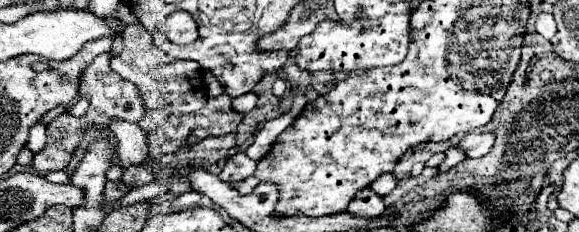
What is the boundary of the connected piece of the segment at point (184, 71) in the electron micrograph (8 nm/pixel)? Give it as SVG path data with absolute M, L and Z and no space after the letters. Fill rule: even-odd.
M140 23L126 25L122 31L122 39L124 39L124 51L112 57L110 67L116 73L120 73L120 77L132 81L140 89L140 93L144 93L146 109L158 109L170 105L176 99L176 93L186 93L188 89L192 89L194 77L202 75L198 63L172 59L168 53L158 49L158 45L154 45L152 41L152 35Z

